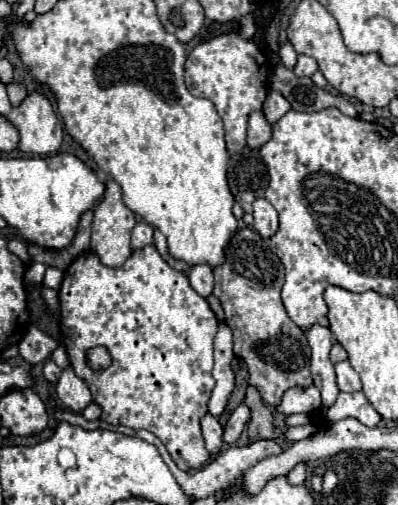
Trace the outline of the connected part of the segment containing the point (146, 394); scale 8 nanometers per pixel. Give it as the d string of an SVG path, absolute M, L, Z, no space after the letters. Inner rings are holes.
M144 246L140 250L134 250L132 256L120 268L108 268L108 266L104 266L100 262L100 258L94 252L84 252L84 254L76 256L70 262L70 266L64 270L64 280L62 280L62 286L58 290L58 300L60 300L62 342L64 342L64 348L68 352L70 366L76 372L78 378L84 378L84 382L88 382L88 388L92 392L92 400L102 408L102 416L100 418L104 422L108 422L108 424L122 424L122 426L136 428L136 430L140 430L140 428L150 430L152 434L156 434L164 442L166 450L170 452L172 460L180 466L180 470L196 470L196 466L204 466L204 462L208 462L208 458L210 458L210 452L204 446L200 420L208 414L208 400L210 400L210 394L212 394L212 388L214 388L214 378L212 378L212 340L214 340L216 330L218 330L218 320L216 320L212 308L208 306L208 302L200 294L196 294L196 290L190 286L188 276L184 272L172 270L162 260L162 256L158 254L158 250L154 246ZM96 346L104 346L110 352L112 364L106 370L92 370L90 364L88 364L88 350L92 350Z

